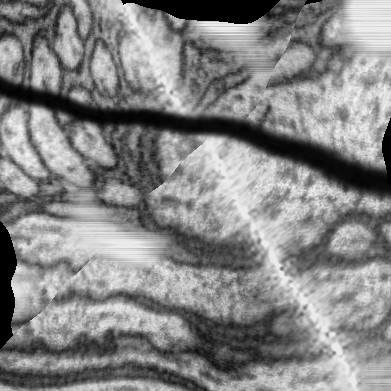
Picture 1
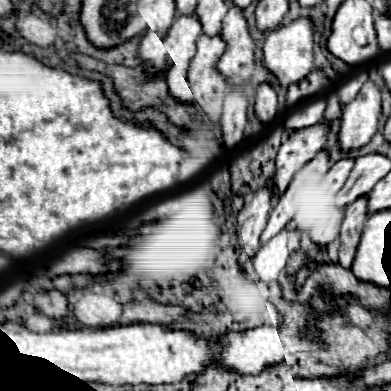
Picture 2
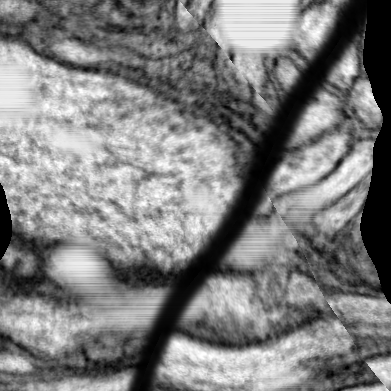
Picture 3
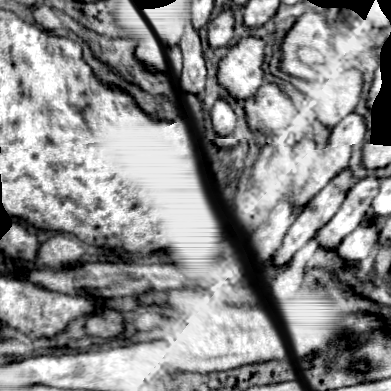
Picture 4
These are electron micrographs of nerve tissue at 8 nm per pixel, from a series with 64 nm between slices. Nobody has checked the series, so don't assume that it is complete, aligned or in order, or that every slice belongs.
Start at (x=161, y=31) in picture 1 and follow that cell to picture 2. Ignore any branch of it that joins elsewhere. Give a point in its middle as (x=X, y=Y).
(x=207, y=86)

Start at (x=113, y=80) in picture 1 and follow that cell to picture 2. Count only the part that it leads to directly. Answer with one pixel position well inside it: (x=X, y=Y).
(x=266, y=105)

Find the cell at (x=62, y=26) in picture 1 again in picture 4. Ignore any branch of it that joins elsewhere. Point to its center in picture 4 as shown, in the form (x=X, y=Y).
(x=265, y=114)

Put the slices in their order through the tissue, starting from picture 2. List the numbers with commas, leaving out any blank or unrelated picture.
2, 4, 3, 1

